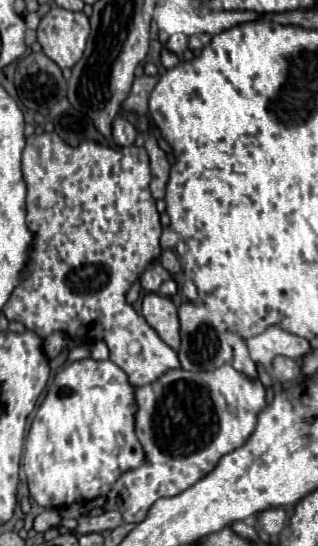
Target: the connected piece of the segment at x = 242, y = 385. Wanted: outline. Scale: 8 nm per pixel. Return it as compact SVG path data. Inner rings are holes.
M227 363L217 367L215 371L173 369L171 373L159 377L157 383L139 387L135 391L135 401L139 407L135 415L135 431L139 445L143 445L147 453L147 461L143 463L143 467L125 473L113 489L117 495L119 511L127 523L141 523L159 497L173 495L175 491L181 493L183 489L187 489L187 485L193 485L199 477L203 477L203 473L209 473L217 465L219 457L223 457L223 453L229 453L231 449L235 449L235 445L243 445L243 441L247 441L247 437L255 429L259 409L263 409L265 405L265 387L259 379L251 379L233 369L231 363Z

